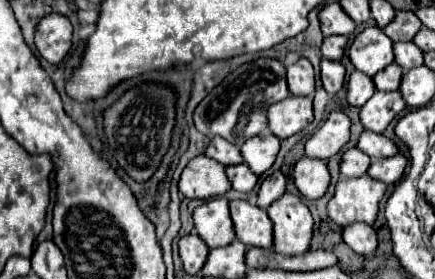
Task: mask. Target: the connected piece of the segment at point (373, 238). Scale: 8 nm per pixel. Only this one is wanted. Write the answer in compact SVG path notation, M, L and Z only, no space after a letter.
M351 224L343 228L343 242L361 256L373 256L377 250L377 230L371 224Z

